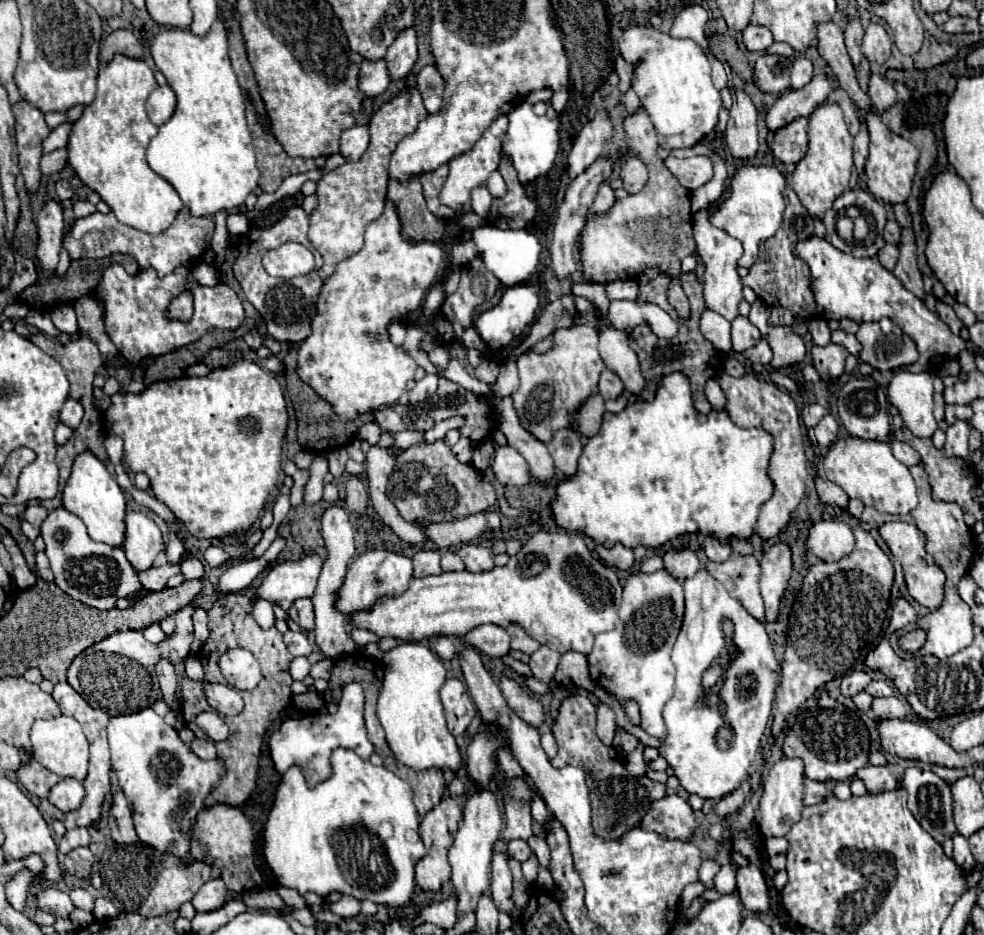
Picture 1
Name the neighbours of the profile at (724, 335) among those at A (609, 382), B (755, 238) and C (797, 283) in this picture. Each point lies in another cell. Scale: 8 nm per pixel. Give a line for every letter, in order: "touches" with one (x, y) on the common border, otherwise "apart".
A: apart
B: apart
C: apart

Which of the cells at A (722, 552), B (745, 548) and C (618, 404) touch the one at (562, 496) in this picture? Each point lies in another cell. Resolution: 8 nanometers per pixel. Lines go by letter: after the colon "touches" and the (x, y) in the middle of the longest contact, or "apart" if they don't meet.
A: touches (717, 538)
B: touches (737, 536)
C: touches (617, 412)

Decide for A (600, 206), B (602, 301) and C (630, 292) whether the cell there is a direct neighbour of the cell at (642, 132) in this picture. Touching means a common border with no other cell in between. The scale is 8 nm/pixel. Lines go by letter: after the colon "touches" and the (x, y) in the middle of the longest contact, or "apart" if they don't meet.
A: touches (605, 211)
B: touches (594, 282)
C: touches (619, 279)

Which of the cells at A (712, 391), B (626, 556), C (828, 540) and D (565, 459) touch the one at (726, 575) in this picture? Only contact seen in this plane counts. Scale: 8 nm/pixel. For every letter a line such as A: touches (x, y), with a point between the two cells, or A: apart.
A: apart
B: apart
C: apart
D: apart

